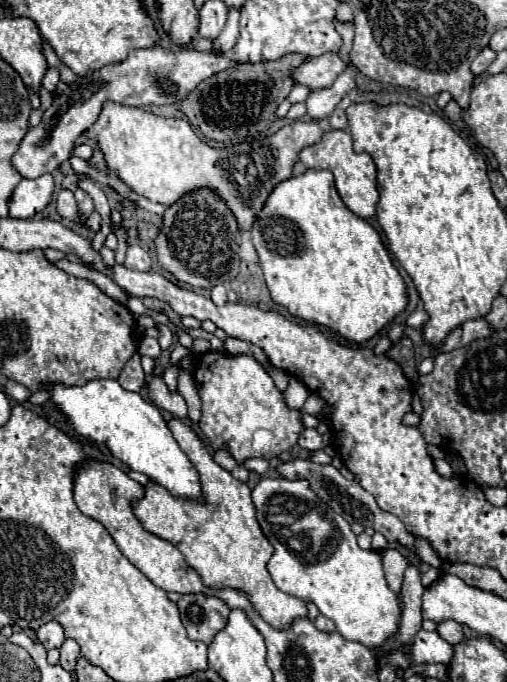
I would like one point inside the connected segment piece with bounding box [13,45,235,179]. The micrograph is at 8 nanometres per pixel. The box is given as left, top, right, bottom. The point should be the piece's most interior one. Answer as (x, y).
(155, 75)

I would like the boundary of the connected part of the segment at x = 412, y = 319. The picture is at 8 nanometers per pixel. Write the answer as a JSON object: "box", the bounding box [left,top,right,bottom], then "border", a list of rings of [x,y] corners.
{"box":[407,307,429,331],"border":[[[417,307],[417,311],[409,315],[409,319],[407,319],[407,325],[419,331],[419,329],[421,329],[421,327],[423,327],[427,321],[429,321],[429,315],[427,315],[427,311],[425,311],[423,307]]]}

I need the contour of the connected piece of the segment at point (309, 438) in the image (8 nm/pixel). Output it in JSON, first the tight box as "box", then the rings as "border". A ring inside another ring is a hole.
{"box":[299,429,325,451],"border":[[[305,429],[305,431],[301,433],[301,437],[299,437],[299,445],[301,445],[303,449],[307,449],[307,451],[319,451],[319,449],[325,447],[321,435],[317,433],[317,429]]]}

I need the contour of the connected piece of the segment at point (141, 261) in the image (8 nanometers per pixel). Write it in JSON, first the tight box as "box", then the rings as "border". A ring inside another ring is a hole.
{"box":[125,245,151,271],"border":[[[129,245],[127,247],[125,267],[127,269],[135,269],[135,271],[151,271],[151,257],[139,245]]]}

